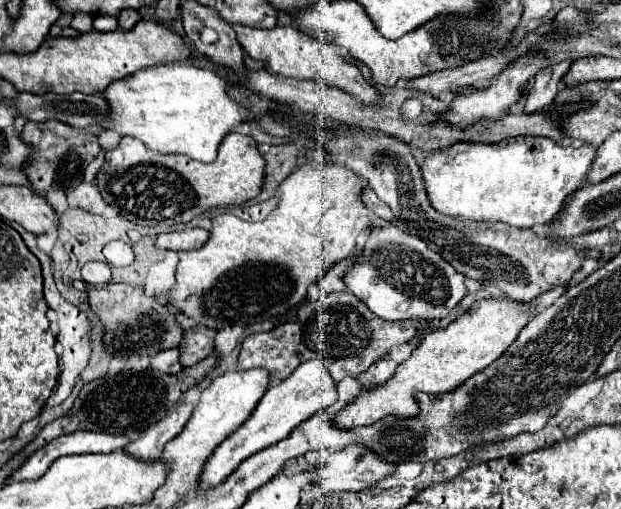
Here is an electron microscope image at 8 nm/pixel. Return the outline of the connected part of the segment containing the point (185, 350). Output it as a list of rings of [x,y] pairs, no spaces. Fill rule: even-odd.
[[[200,324],[188,330],[182,338],[182,344],[178,346],[182,366],[192,366],[208,358],[214,352],[214,336],[216,336],[214,330],[200,326]]]

